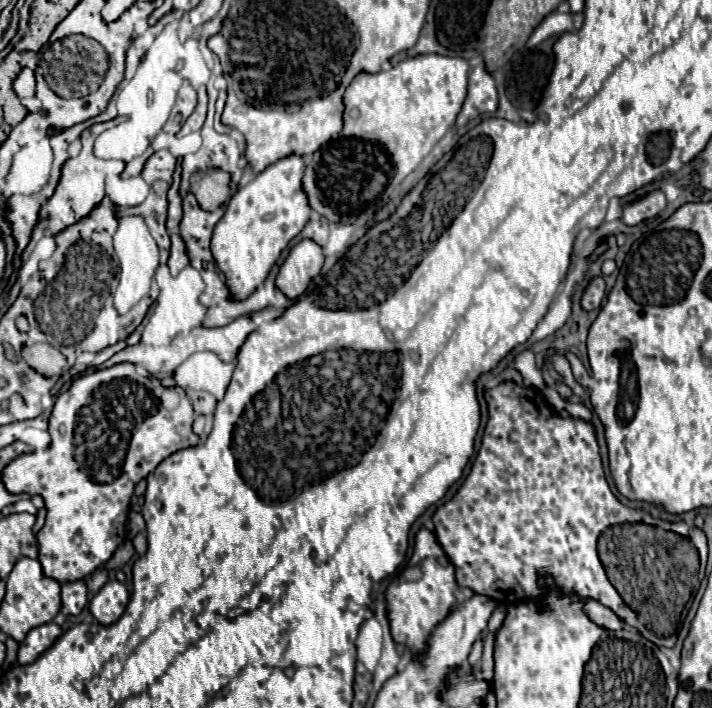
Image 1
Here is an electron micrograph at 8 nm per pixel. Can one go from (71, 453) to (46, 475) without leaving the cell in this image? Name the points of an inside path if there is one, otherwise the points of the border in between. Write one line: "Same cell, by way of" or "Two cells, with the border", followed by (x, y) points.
Same cell, by way of (61, 467)

